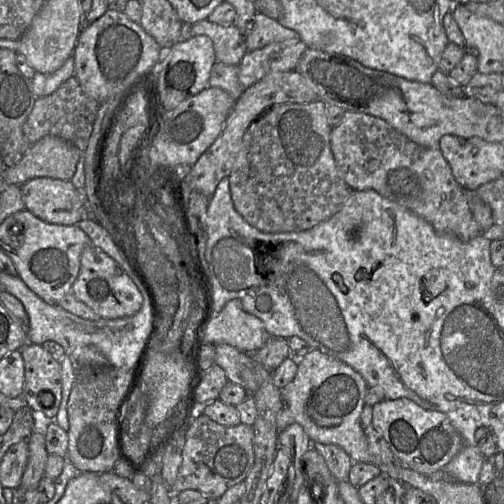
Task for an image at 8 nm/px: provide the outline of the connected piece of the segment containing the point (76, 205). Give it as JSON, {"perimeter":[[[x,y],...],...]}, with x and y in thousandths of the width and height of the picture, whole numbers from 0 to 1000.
{"perimeter":[[[95,351],[65,353],[40,369],[48,409],[81,437],[117,446],[153,446],[167,431],[175,431],[165,379],[157,379],[139,357],[105,355]]]}

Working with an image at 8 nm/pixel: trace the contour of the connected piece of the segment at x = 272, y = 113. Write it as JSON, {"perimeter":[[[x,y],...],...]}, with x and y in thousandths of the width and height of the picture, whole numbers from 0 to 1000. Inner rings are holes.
{"perimeter":[[[639,198],[609,206],[544,208],[496,246],[480,274],[480,296],[474,302],[472,317],[454,349],[456,385],[464,413],[494,446],[526,462],[599,460],[649,438],[679,415],[700,377],[681,357],[667,329],[657,298],[659,254],[651,244],[647,206]]]}

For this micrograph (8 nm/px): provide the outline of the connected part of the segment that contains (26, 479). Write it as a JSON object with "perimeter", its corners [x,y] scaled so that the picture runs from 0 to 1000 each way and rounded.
{"perimeter":[[[67,855],[54,873],[56,915],[44,944],[40,966],[46,972],[75,970],[77,954],[87,944],[95,899],[87,863]]]}

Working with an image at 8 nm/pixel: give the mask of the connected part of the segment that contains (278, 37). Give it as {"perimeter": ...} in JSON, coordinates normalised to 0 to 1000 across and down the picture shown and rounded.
{"perimeter":[[[508,26],[488,67],[492,103],[518,97],[542,83],[593,81],[593,67],[560,52],[550,40]]]}

